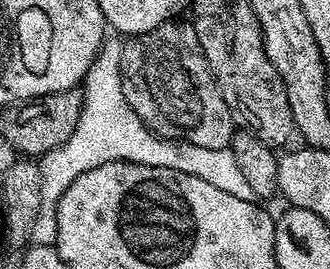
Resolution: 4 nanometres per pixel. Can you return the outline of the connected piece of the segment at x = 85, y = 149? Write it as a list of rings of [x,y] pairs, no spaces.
[[[110,37],[103,42],[98,56],[92,61],[85,79],[80,84],[82,92],[82,108],[80,119],[72,137],[62,147],[52,149],[41,156],[40,169],[40,213],[36,213],[36,221],[32,221],[29,242],[35,247],[53,247],[58,242],[56,237],[56,209],[64,189],[80,177],[80,173],[88,173],[88,169],[96,169],[108,161],[124,161],[152,165],[164,169],[176,169],[180,173],[188,173],[192,177],[200,177],[200,181],[208,181],[215,189],[220,189],[231,197],[240,197],[240,201],[255,201],[256,196],[244,181],[244,173],[240,173],[240,165],[236,165],[236,157],[229,147],[224,149],[204,149],[200,145],[192,145],[163,139],[156,135],[136,117],[132,105],[124,97],[122,78],[120,77],[120,53],[123,40]]]

